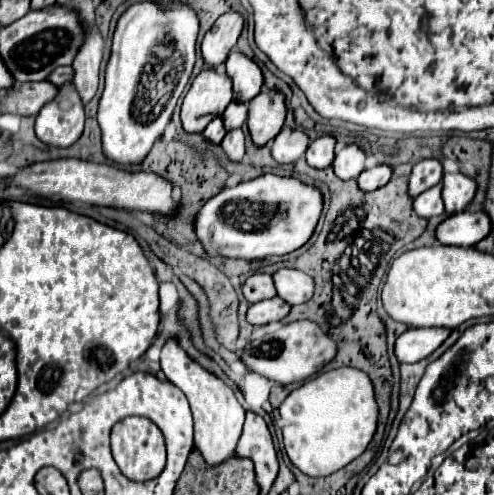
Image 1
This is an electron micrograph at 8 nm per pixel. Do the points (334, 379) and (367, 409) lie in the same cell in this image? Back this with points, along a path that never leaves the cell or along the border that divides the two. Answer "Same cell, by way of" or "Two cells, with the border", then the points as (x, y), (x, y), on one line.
Same cell, by way of (366, 409)

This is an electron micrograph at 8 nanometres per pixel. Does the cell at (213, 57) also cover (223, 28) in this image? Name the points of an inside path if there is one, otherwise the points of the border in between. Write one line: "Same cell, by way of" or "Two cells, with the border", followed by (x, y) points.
Same cell, by way of (215, 43)

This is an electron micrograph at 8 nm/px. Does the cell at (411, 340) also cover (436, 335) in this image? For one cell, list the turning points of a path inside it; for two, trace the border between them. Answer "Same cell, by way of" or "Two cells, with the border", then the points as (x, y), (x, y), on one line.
Same cell, by way of (422, 335)

